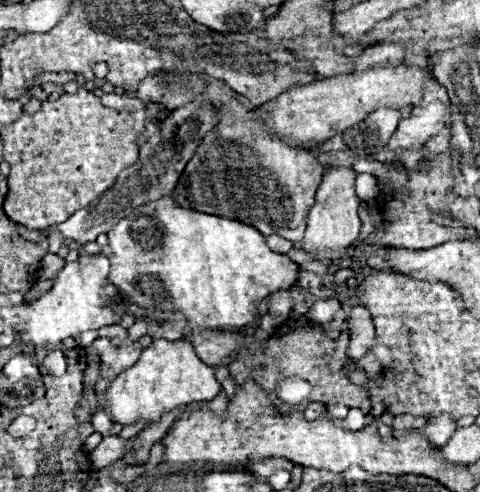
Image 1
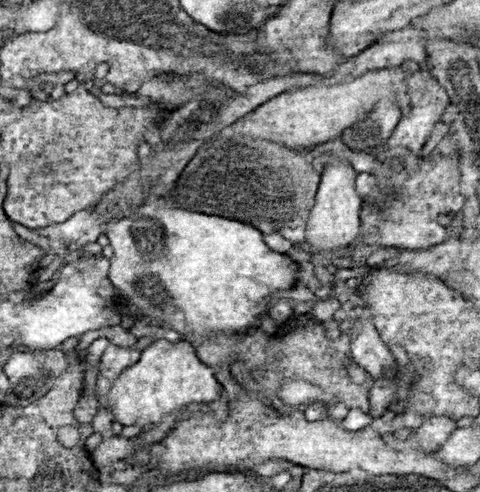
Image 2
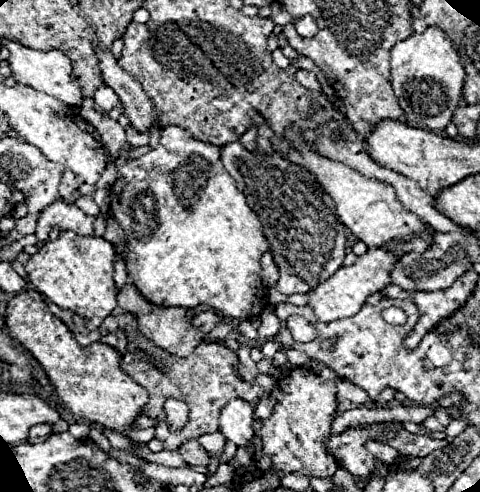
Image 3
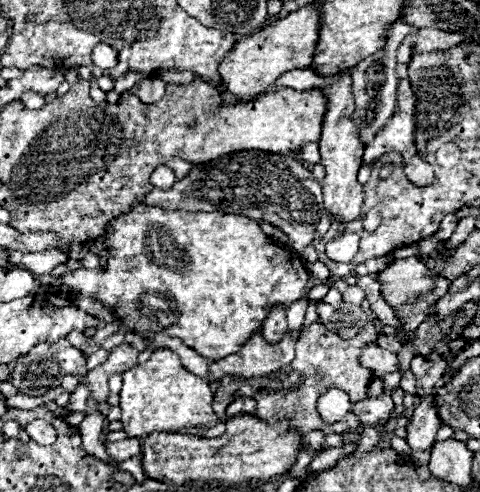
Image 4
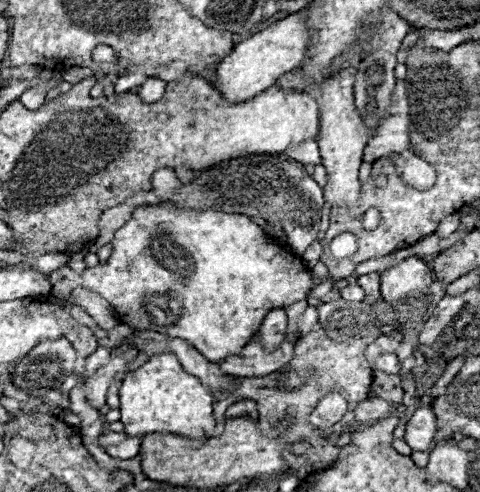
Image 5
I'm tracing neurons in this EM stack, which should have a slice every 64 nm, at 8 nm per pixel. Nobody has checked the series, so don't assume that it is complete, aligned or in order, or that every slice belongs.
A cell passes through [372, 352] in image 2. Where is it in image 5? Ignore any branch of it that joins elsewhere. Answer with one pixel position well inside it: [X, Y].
[390, 363]

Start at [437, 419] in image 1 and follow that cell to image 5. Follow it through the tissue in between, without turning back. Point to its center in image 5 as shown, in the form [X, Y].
[419, 432]

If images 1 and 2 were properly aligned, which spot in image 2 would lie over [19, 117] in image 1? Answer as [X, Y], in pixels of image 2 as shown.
[19, 118]

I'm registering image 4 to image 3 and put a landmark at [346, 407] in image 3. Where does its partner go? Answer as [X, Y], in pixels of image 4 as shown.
[432, 262]

